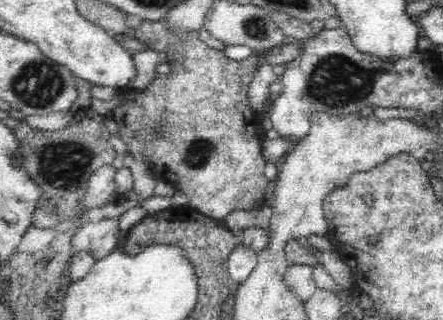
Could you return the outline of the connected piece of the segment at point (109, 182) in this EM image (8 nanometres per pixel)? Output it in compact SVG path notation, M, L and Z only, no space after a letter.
M112 164L101 165L88 182L88 192L84 193L83 206L88 212L94 208L102 208L115 196L115 173Z

